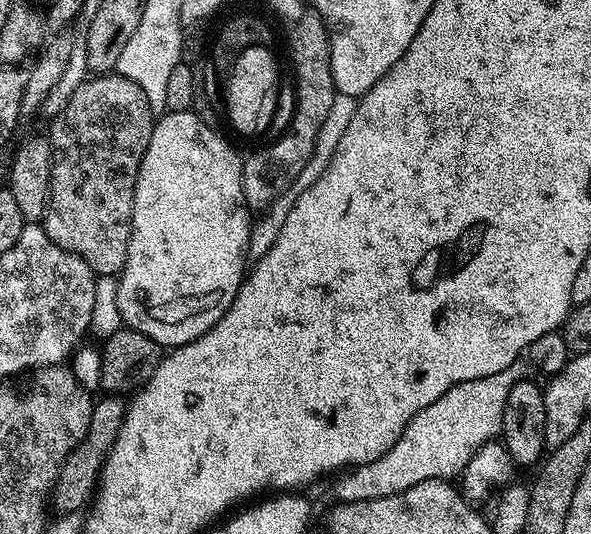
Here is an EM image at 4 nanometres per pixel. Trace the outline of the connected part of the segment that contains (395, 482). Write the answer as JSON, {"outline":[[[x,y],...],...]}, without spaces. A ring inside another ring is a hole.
{"outline":[[[517,363],[478,379],[450,387],[430,407],[422,407],[402,431],[398,443],[378,459],[341,472],[335,478],[336,501],[349,505],[370,499],[398,495],[423,481],[442,481],[454,478],[472,456],[493,439],[499,438],[504,428],[506,395],[510,387],[525,376],[523,364]],[[340,477],[340,478],[339,478]]]}

